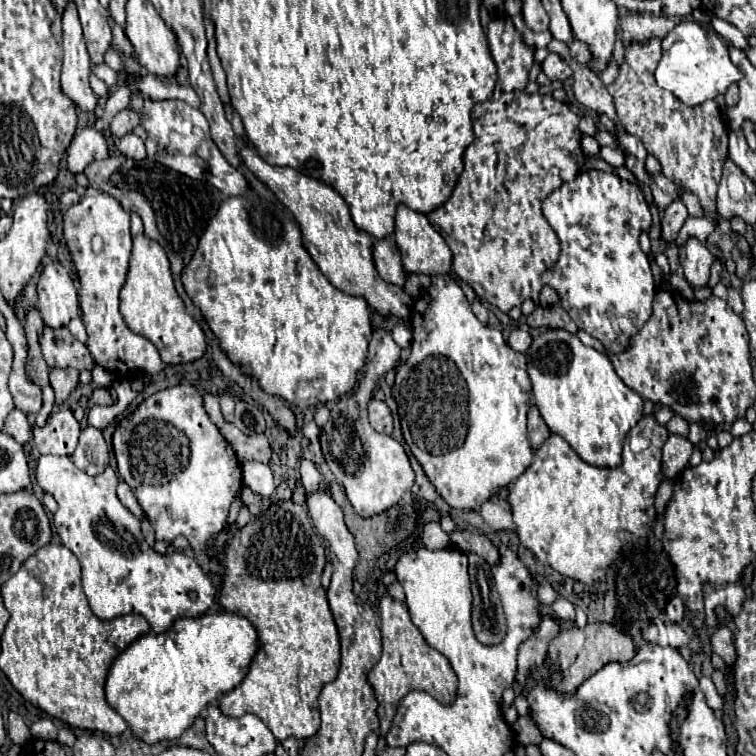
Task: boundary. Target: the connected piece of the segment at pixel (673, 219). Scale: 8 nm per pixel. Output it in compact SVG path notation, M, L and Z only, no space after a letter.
M675 200L669 208L665 208L661 218L661 242L673 242L687 216L689 216L687 208L683 206L681 200Z

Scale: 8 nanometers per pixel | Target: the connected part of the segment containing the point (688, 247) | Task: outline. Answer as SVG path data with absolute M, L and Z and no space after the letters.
M689 238L687 244L681 250L681 258L679 260L681 260L681 266L683 266L685 280L689 282L691 288L707 286L707 282L709 282L709 268L711 268L713 256L705 248L705 244L701 244L695 238Z

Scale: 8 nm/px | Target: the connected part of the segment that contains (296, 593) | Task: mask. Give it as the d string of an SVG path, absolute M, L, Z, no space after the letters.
M277 502L273 504L267 512L261 514L261 518L253 524L247 524L245 528L239 530L239 534L235 538L229 540L229 546L227 550L223 552L223 562L225 562L225 580L223 580L223 588L221 588L221 604L227 612L235 612L235 614L241 614L245 616L247 620L253 622L253 626L257 628L259 632L259 640L261 640L261 648L249 668L249 674L247 678L241 682L241 686L229 694L225 694L219 702L219 708L223 714L227 716L243 716L247 712L251 714L257 714L265 724L267 728L273 732L273 736L283 742L285 738L293 736L293 738L311 738L313 734L317 734L319 730L319 704L317 704L317 696L321 692L321 688L327 684L327 682L333 682L335 676L337 676L337 670L339 670L339 634L337 634L337 626L335 626L335 620L333 620L333 614L329 610L329 604L327 604L327 594L321 586L321 572L323 572L323 566L325 566L325 548L321 546L321 540L311 524L311 518L309 518L309 512L305 506L301 504L295 504L295 502Z

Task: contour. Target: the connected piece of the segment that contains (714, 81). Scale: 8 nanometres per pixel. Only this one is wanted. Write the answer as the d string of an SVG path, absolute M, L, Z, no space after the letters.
M683 20L663 40L663 56L655 70L655 78L661 88L673 92L683 104L697 106L725 94L731 84L737 84L743 78L743 74L731 62L727 44L713 28L701 26L695 20Z

